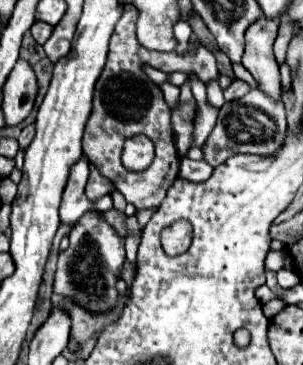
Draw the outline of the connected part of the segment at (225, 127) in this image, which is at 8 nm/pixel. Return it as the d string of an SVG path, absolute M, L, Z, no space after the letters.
M251 88L241 100L225 102L219 110L217 124L213 132L209 134L207 142L203 144L205 160L215 168L223 164L229 156L239 152L251 152L259 156L271 156L277 152L287 136L287 120L285 120L285 108L281 102L273 102L269 96L265 96L261 90Z

